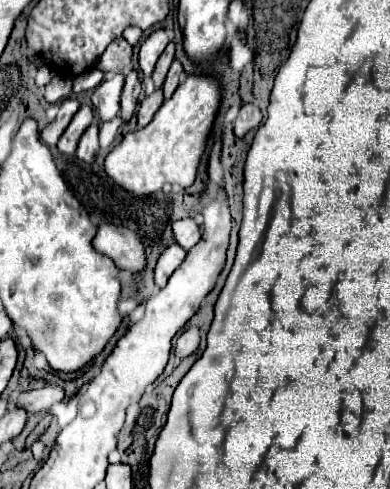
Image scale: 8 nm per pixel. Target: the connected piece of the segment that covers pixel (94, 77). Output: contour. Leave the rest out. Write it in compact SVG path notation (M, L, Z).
M93 68L93 70L81 74L81 76L77 76L73 80L73 92L83 92L83 90L97 88L101 84L101 80L103 80L103 72L99 72L99 70Z

